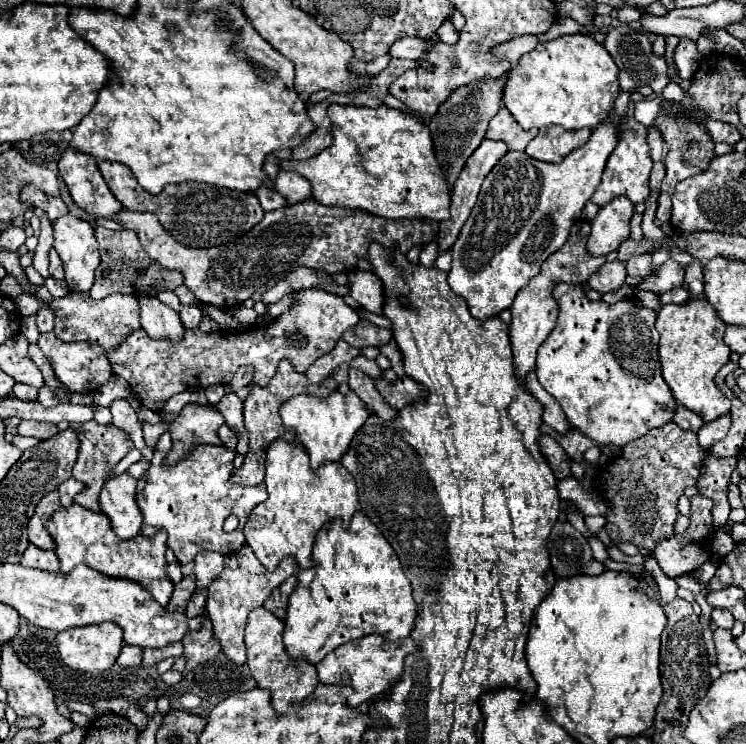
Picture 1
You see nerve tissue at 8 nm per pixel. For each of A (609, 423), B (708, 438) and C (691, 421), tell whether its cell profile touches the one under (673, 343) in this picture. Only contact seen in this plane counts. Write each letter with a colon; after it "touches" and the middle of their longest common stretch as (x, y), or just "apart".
A: touches (660, 363)
B: touches (717, 418)
C: touches (692, 411)

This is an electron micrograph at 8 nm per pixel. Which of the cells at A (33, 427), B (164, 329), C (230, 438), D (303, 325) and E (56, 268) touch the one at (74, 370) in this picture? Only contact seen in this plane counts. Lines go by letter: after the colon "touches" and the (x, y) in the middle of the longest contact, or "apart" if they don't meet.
A: apart
B: apart
C: apart
D: touches (108, 363)
E: apart

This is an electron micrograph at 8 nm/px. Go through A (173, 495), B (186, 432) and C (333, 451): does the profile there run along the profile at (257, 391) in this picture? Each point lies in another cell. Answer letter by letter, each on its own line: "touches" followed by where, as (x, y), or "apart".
A: touches (241, 484)
B: apart
C: touches (293, 396)

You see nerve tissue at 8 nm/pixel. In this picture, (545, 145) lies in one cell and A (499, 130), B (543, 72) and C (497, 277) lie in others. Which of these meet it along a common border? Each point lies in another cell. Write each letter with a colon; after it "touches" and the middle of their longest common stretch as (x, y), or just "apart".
A: touches (531, 140)
B: touches (563, 127)
C: touches (563, 158)

